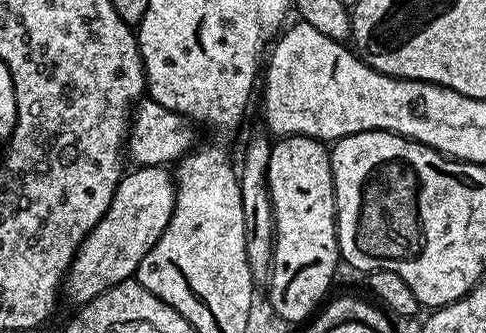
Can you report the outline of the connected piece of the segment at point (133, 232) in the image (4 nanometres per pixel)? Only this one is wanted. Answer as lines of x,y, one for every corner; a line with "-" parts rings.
167,166
136,167
121,175
120,184
110,201
110,209
84,238
68,274
64,276
62,295
66,300
83,305
106,293
114,285
133,278
142,265
142,257
162,237
176,204
176,181

